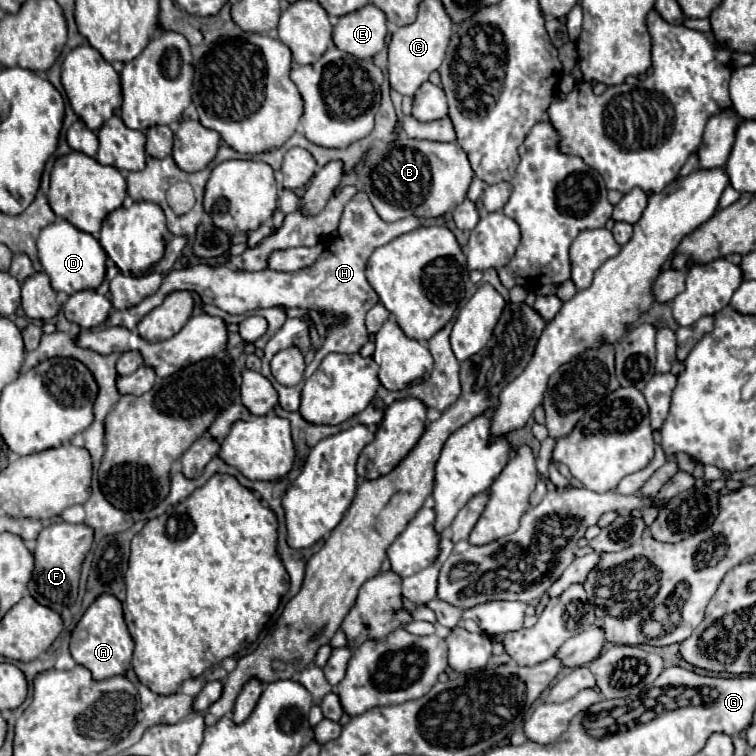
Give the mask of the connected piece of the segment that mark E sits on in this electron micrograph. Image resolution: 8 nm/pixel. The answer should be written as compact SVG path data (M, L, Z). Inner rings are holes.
M373 3L339 17L339 23L333 27L333 43L361 59L373 57L385 47L387 37L387 19L385 13Z

